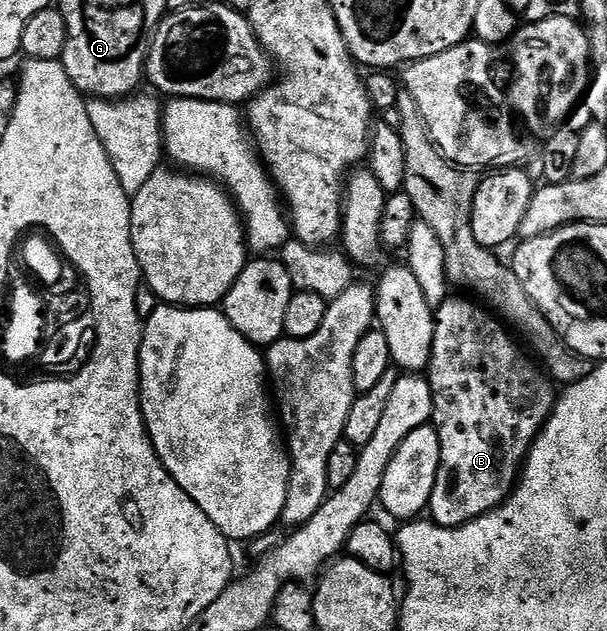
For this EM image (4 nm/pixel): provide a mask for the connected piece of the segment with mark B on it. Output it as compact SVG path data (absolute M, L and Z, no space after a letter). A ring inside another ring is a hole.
M445 298L435 309L432 359L426 369L434 394L431 423L440 443L440 465L427 511L432 523L443 528L469 524L511 496L528 451L558 399L553 381L524 357L525 349L508 337L509 329L472 300Z

